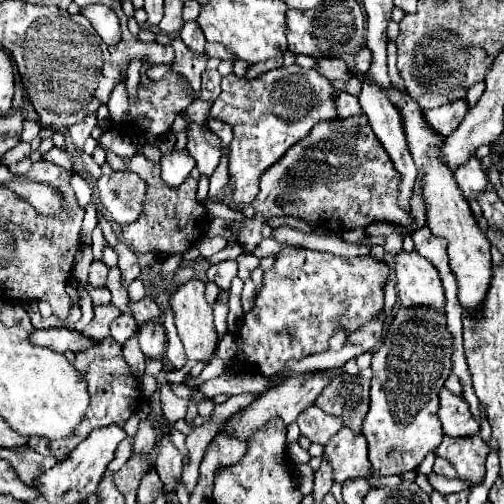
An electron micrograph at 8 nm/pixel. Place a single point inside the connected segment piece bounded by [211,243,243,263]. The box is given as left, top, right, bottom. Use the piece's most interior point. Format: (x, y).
(233, 251)

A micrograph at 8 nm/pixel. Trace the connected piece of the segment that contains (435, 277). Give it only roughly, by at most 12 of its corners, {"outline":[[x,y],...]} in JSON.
{"outline":[[417,251],[395,259],[403,307],[445,309],[437,269]]}

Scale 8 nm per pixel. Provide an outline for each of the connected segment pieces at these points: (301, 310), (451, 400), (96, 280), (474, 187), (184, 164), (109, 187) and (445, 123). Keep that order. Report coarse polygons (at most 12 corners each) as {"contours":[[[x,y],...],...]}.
{"contours":[[[281,247],[239,329],[271,377],[383,309],[389,267]],[[443,389],[439,419],[447,437],[479,433],[467,401]],[[93,261],[89,269],[89,283],[103,287],[107,281],[107,267],[103,261]],[[475,155],[453,173],[465,199],[475,199],[487,175]],[[175,149],[161,157],[161,175],[169,187],[187,179],[195,161]],[[131,171],[99,177],[103,207],[115,223],[139,217],[145,183]],[[467,99],[423,111],[443,137],[451,135],[467,113]]]}

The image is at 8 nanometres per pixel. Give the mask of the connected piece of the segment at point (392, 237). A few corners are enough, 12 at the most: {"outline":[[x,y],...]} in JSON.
{"outline":[[394,232],[386,237],[386,254],[396,256],[402,250],[403,236]]}

